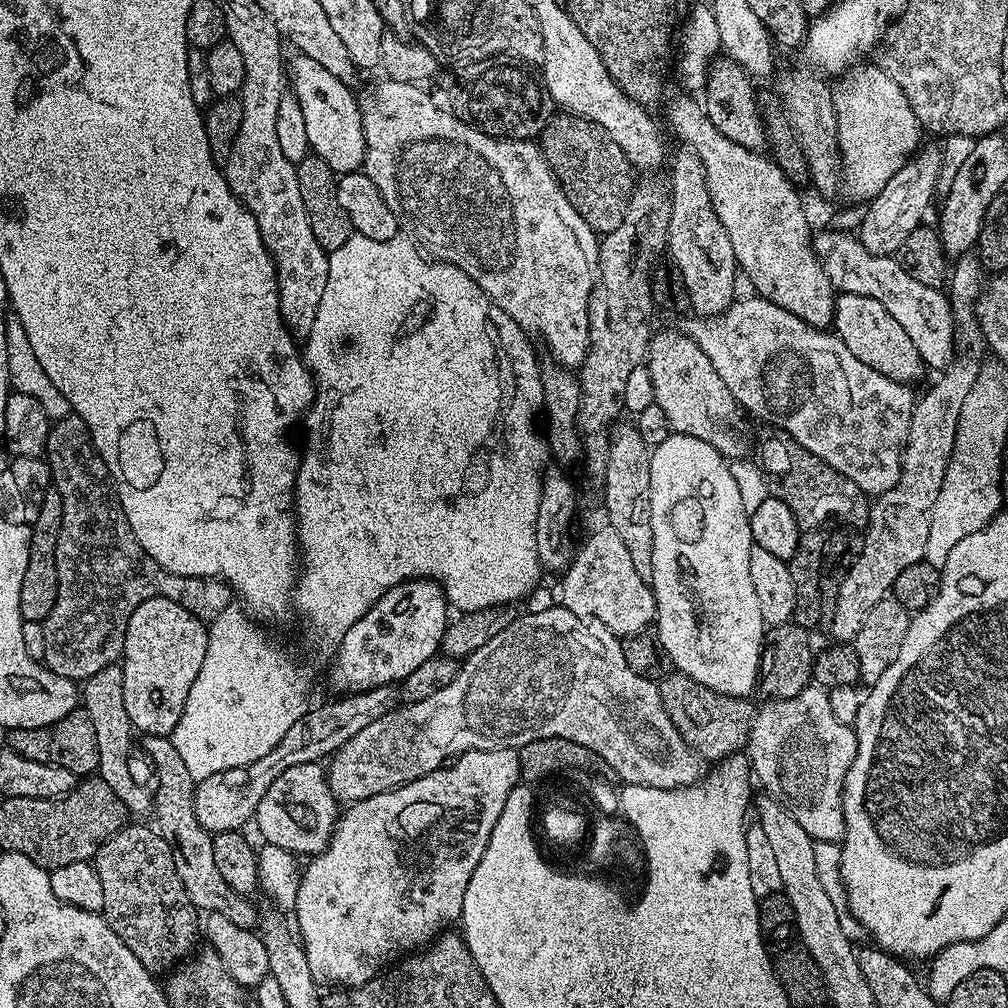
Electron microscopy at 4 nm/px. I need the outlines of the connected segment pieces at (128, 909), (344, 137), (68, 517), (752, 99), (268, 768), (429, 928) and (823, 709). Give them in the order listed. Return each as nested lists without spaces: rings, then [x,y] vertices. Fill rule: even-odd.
[[[144,822],[129,823],[121,832],[114,833],[96,851],[94,863],[98,879],[102,881],[102,898],[104,899],[102,915],[114,930],[114,934],[118,934],[122,942],[126,942],[126,946],[144,963],[145,968],[157,970],[156,968],[165,967],[164,969],[167,969],[183,961],[197,947],[198,910],[190,902],[186,894],[186,886],[182,886],[182,878],[178,878],[172,847],[160,837],[155,827],[147,828]]]
[[[299,54],[293,55],[286,68],[286,76],[296,89],[294,95],[296,101],[302,106],[302,119],[306,122],[306,138],[309,149],[330,166],[330,170],[337,174],[355,172],[364,163],[364,135],[362,134],[362,118],[360,117],[360,107],[358,96],[351,92],[349,85],[343,80],[335,77],[326,70],[319,62],[314,62],[314,58],[306,58]]]
[[[69,414],[55,421],[49,427],[46,459],[52,471],[52,487],[58,490],[58,494],[62,494],[62,530],[58,534],[58,546],[56,547],[58,598],[54,602],[54,610],[50,610],[50,614],[42,622],[44,633],[46,634],[46,650],[42,661],[44,667],[50,669],[54,674],[62,674],[62,678],[83,682],[90,679],[94,674],[98,674],[98,670],[104,670],[106,666],[117,663],[124,655],[124,639],[126,638],[126,626],[130,622],[130,614],[134,614],[134,610],[138,610],[138,606],[150,598],[158,598],[159,596],[170,598],[174,602],[178,602],[178,606],[184,607],[185,610],[190,610],[190,614],[194,614],[194,618],[205,622],[214,622],[218,618],[218,614],[222,614],[233,603],[234,593],[225,581],[198,576],[174,576],[162,566],[158,566],[158,562],[154,562],[154,558],[150,558],[150,554],[146,554],[142,550],[142,546],[134,538],[134,534],[130,530],[126,514],[120,509],[120,501],[110,495],[114,488],[112,476],[108,473],[106,462],[102,462],[102,458],[90,438],[90,430],[86,426],[86,422],[82,422],[82,418],[78,418],[75,414]]]
[[[721,55],[708,67],[708,80],[702,89],[702,107],[718,134],[726,134],[730,142],[738,142],[738,146],[746,146],[751,152],[760,152],[767,145],[768,135],[764,133],[764,120],[760,117],[758,92],[752,89],[752,84],[753,77],[738,66],[738,62]]]
[[[388,684],[385,688],[371,688],[368,692],[344,694],[340,700],[332,700],[321,708],[309,707],[290,730],[286,730],[286,738],[266,754],[258,762],[254,762],[245,768],[234,770],[222,770],[218,774],[210,774],[210,778],[199,781],[192,795],[194,806],[194,818],[198,818],[198,826],[202,826],[213,834],[218,832],[238,832],[245,826],[244,823],[251,821],[258,810],[258,802],[262,802],[266,790],[274,786],[274,778],[282,774],[282,770],[290,770],[290,766],[299,764],[315,764],[331,757],[362,726],[370,726],[382,714],[392,712],[401,703],[402,697],[396,684]]]
[[[495,748],[485,752],[464,752],[455,757],[450,766],[436,769],[435,772],[426,774],[409,784],[399,784],[389,792],[374,794],[365,800],[349,803],[348,808],[339,813],[336,828],[332,837],[322,852],[317,852],[312,860],[303,869],[301,885],[298,886],[297,900],[294,907],[296,914],[295,927],[298,929],[298,939],[304,945],[306,962],[310,966],[310,974],[321,985],[345,984],[345,989],[361,988],[370,982],[381,970],[387,969],[393,962],[415,953],[432,943],[445,931],[447,924],[455,925],[460,918],[462,902],[466,894],[466,886],[478,870],[478,862],[482,862],[482,854],[486,854],[486,846],[490,842],[490,834],[498,818],[502,818],[502,806],[506,806],[506,798],[510,798],[510,790],[521,783],[520,778],[520,753],[515,748]]]
[[[809,686],[801,690],[800,694],[795,694],[792,698],[782,698],[781,700],[769,699],[756,708],[756,716],[752,720],[752,729],[748,735],[746,745],[746,755],[755,779],[758,781],[765,793],[773,796],[786,810],[790,810],[790,814],[794,814],[794,818],[798,822],[798,826],[802,826],[802,830],[806,830],[806,834],[812,836],[813,841],[831,840],[840,842],[844,839],[844,783],[846,782],[846,774],[850,770],[850,766],[854,760],[856,753],[856,729],[855,727],[838,722],[838,718],[834,718],[833,712],[830,710],[830,698],[827,691],[819,686]]]

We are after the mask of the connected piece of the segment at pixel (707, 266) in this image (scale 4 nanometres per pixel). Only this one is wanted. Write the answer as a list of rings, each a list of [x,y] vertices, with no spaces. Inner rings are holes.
[[[687,146],[677,149],[676,157],[672,160],[672,209],[666,252],[686,286],[686,294],[690,294],[691,311],[697,312],[695,315],[700,318],[720,316],[738,296],[738,265],[734,258],[734,246],[730,246],[730,234],[726,234],[726,226],[722,226],[718,214],[714,214],[710,190],[706,186],[706,174],[698,154],[694,154],[694,150]]]

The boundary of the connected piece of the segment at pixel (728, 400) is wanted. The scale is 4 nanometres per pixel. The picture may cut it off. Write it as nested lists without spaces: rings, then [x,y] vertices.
[[[657,331],[648,341],[646,369],[648,380],[652,383],[651,399],[662,406],[666,422],[670,422],[673,432],[710,442],[710,446],[721,452],[725,460],[737,462],[751,448],[753,451],[753,425],[734,394],[730,394],[726,382],[722,382],[722,374],[714,370],[714,362],[706,358],[698,342],[694,342],[683,331],[680,332]]]

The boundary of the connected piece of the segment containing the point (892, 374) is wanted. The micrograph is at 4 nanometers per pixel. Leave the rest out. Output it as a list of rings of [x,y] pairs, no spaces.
[[[839,293],[835,299],[832,324],[835,336],[843,342],[846,350],[850,350],[858,362],[866,362],[870,370],[878,370],[886,374],[886,378],[894,378],[906,385],[911,385],[912,380],[926,372],[924,359],[918,354],[914,342],[910,342],[906,330],[898,326],[890,310],[875,298],[866,298],[866,294]]]

